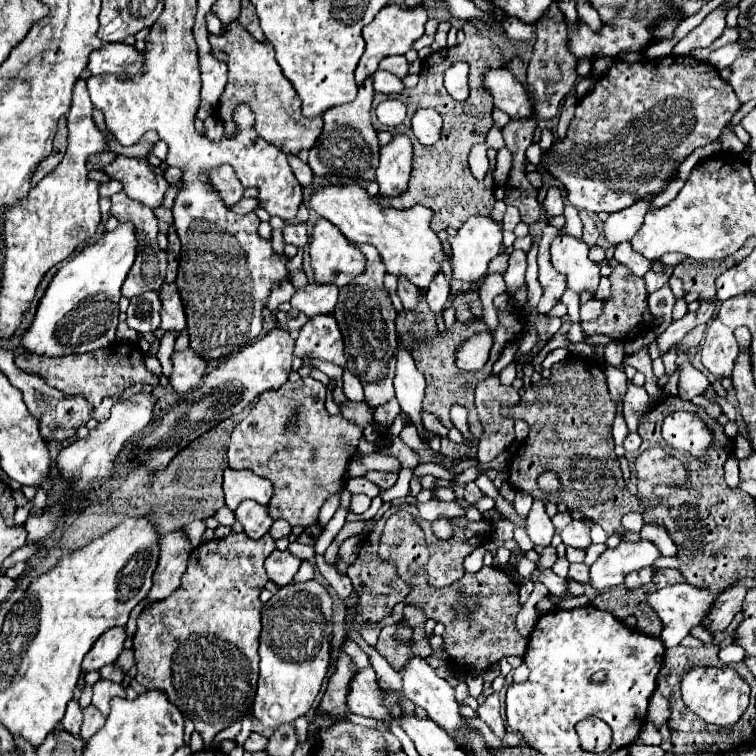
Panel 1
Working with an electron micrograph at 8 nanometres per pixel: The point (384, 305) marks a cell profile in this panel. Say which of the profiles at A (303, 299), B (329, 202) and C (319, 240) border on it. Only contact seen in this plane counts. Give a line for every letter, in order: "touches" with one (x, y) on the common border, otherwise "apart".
A: touches (337, 300)
B: touches (376, 250)
C: touches (363, 268)

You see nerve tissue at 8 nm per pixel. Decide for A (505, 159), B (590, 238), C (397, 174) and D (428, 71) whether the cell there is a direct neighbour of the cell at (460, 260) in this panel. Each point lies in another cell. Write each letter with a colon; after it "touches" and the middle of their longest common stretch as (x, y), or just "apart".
A: apart
B: apart
C: apart
D: touches (471, 216)

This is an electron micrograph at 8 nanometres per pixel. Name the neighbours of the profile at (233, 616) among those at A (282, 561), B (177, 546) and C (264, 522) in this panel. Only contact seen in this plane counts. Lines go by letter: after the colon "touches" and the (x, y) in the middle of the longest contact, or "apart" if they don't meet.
A: touches (264, 565)
B: touches (179, 580)
C: touches (253, 538)

